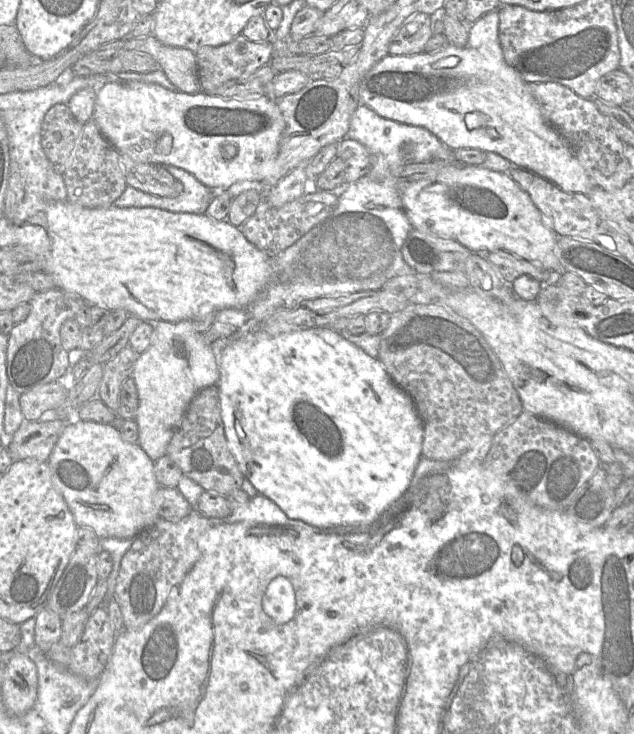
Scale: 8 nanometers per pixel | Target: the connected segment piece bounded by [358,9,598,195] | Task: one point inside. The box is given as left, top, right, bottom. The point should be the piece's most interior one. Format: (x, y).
(468, 97)

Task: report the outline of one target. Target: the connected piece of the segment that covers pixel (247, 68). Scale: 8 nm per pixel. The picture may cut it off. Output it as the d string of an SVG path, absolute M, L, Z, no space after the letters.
M242 34L227 44L217 47L203 47L195 53L198 78L203 92L211 92L231 80L236 80L254 73L269 64L273 57L271 41L252 42Z

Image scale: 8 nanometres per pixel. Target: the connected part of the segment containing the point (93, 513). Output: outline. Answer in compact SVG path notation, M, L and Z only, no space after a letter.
M72 419L47 464L76 524L92 529L99 538L134 539L158 521L154 462L138 444L124 442L114 425Z

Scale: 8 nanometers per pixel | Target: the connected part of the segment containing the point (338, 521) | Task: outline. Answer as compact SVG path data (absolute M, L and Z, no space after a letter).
M327 327L301 329L289 333L269 335L261 329L247 337L229 342L219 357L221 417L228 448L233 454L244 477L257 489L258 495L271 499L291 519L317 528L364 531L373 529L392 517L392 507L406 494L416 481L416 470L422 458L423 423L411 396L396 385L380 361L367 355Z

